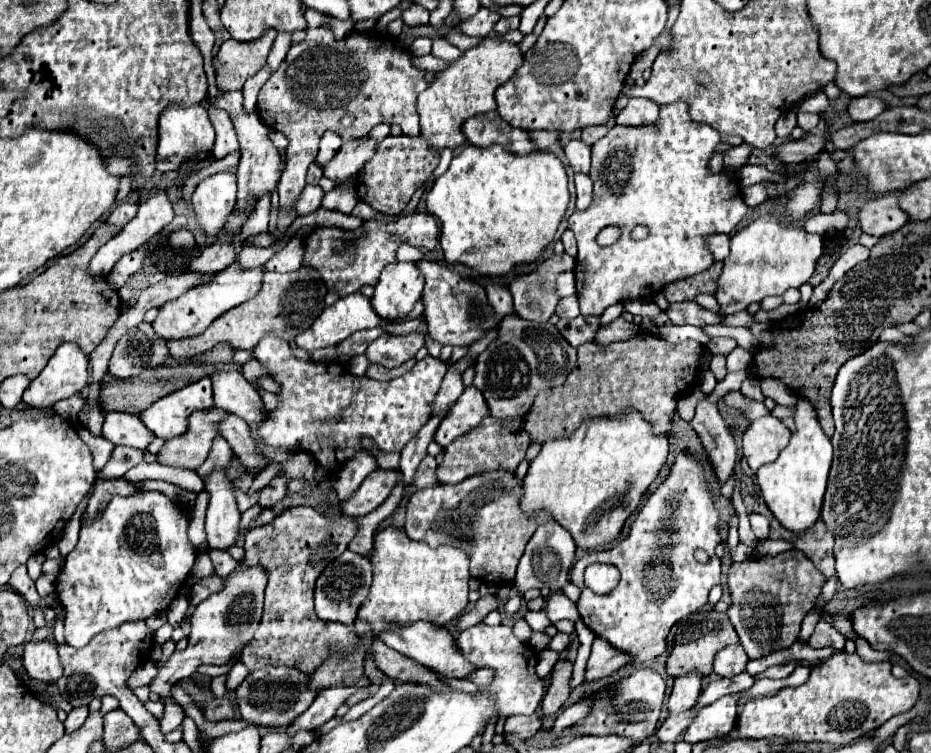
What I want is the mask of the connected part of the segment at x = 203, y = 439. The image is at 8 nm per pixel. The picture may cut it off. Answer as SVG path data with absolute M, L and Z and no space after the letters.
M209 409L209 411L193 411L189 415L189 427L185 435L177 435L167 439L163 449L157 453L159 465L179 467L179 469L197 469L207 459L211 443L219 433L217 421L225 411Z

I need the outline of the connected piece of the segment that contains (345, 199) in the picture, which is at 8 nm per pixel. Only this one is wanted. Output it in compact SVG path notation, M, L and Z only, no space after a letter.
M339 183L333 191L325 193L321 207L328 210L340 211L350 214L357 203L357 193L353 187L347 187L345 183Z

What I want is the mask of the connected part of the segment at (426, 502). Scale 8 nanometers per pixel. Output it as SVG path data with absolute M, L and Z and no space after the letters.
M497 469L481 475L471 475L469 479L463 479L457 485L435 485L421 489L411 495L409 505L407 505L407 535L417 541L425 541L431 547L437 547L441 543L453 545L461 551L467 553L471 559L471 575L477 579L483 579L483 583L513 583L515 579L515 569L517 563L525 551L527 541L535 533L535 529L553 517L549 511L539 511L535 515L525 515L521 511L521 489L523 483L517 479L513 471Z

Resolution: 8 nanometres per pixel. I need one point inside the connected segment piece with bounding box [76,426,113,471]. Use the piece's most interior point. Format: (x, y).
(101, 448)

